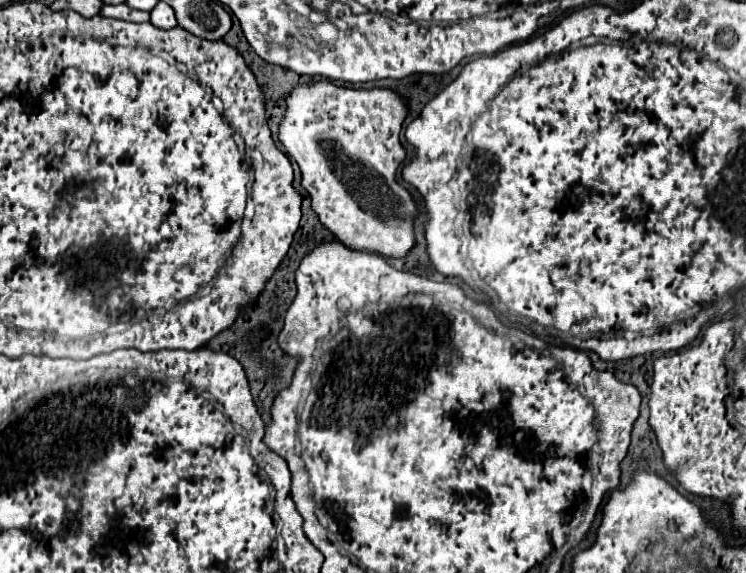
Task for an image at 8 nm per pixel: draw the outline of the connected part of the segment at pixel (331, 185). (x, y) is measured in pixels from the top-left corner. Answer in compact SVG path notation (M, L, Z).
M328 80L310 86L296 86L286 98L288 110L280 124L280 142L302 172L302 186L310 194L312 210L336 238L352 250L376 250L386 256L402 258L414 246L416 206L406 188L396 182L396 172L406 150L398 140L400 126L406 118L404 100L386 88L354 90L334 86Z

